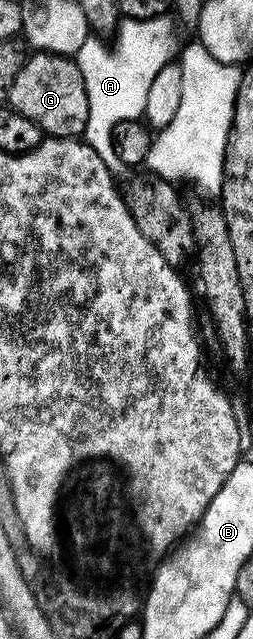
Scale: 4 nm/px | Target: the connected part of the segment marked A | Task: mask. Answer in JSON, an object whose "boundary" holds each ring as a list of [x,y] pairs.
{"boundary":[[[123,17],[117,26],[116,44],[110,50],[104,46],[99,37],[86,39],[78,51],[75,60],[84,77],[85,89],[88,92],[89,118],[84,139],[99,154],[101,160],[118,174],[124,165],[116,157],[112,133],[122,121],[137,119],[132,112],[132,104],[138,104],[138,82],[144,80],[144,26],[142,21]]]}

